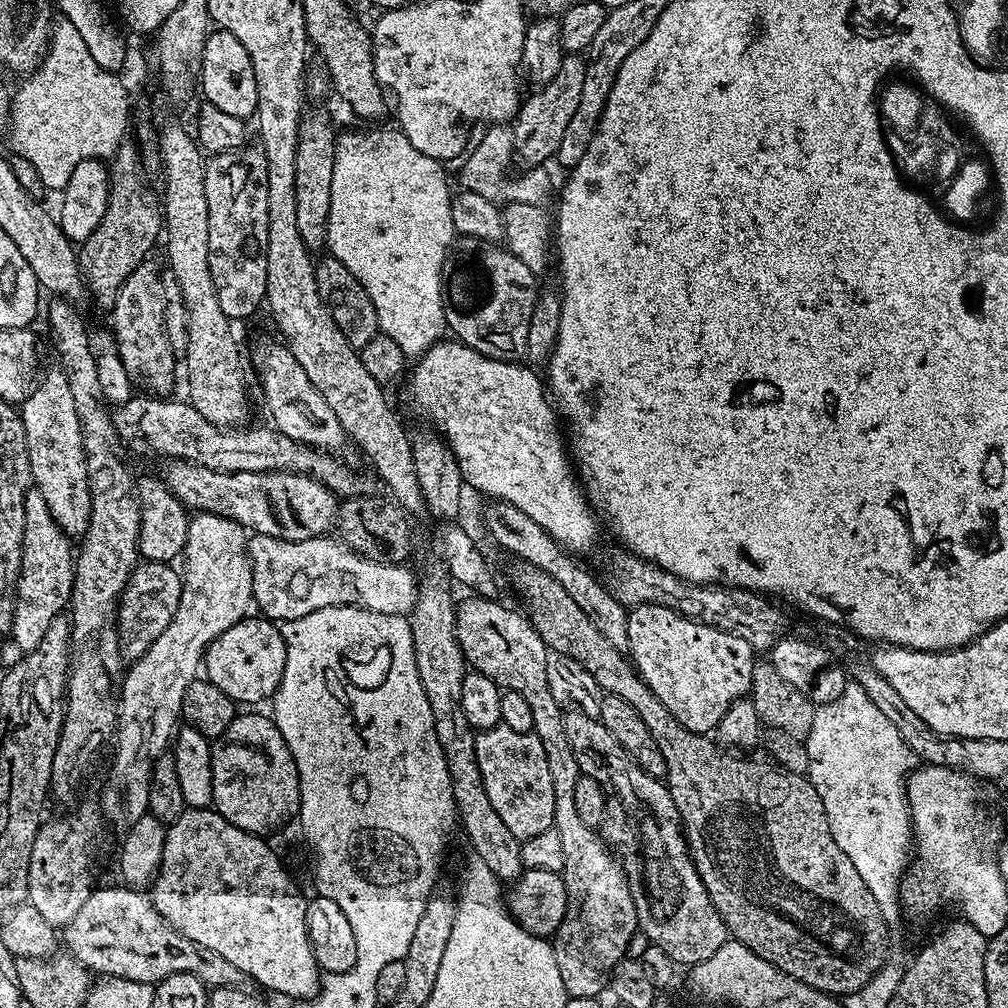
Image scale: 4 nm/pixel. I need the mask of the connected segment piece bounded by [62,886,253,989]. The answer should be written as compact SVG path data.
M97 887L82 906L82 910L78 910L78 914L74 914L74 918L70 918L70 922L62 930L62 944L63 947L64 944L68 947L65 948L67 955L73 956L83 968L88 969L89 973L99 974L101 977L117 976L123 980L133 980L153 986L170 978L170 974L194 974L209 989L253 987L252 979L242 974L238 966L226 962L222 954L214 954L214 950L206 950L190 942L190 938L186 938L178 930L174 930L174 926L170 926L166 918L158 914L158 910L147 895L131 887L119 887Z

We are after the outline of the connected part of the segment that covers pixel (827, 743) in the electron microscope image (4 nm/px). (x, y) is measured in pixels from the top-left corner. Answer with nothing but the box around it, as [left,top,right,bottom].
[806,683,917,828]

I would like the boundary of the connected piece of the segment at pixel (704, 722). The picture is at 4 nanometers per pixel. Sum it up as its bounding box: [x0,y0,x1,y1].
[628,606,758,733]

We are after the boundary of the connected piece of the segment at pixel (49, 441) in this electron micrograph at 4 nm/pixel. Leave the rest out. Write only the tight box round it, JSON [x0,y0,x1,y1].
[19,368,90,536]

